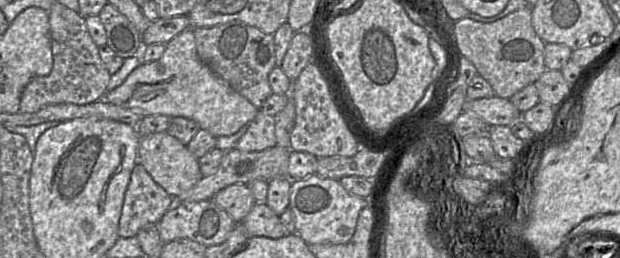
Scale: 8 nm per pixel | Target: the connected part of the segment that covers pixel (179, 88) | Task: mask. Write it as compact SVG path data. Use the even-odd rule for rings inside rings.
M194 28L174 36L166 44L160 59L139 65L120 86L106 93L100 100L131 109L143 117L185 117L195 121L201 129L209 131L215 137L235 134L242 126L249 124L258 112L250 101L232 89L200 59Z

